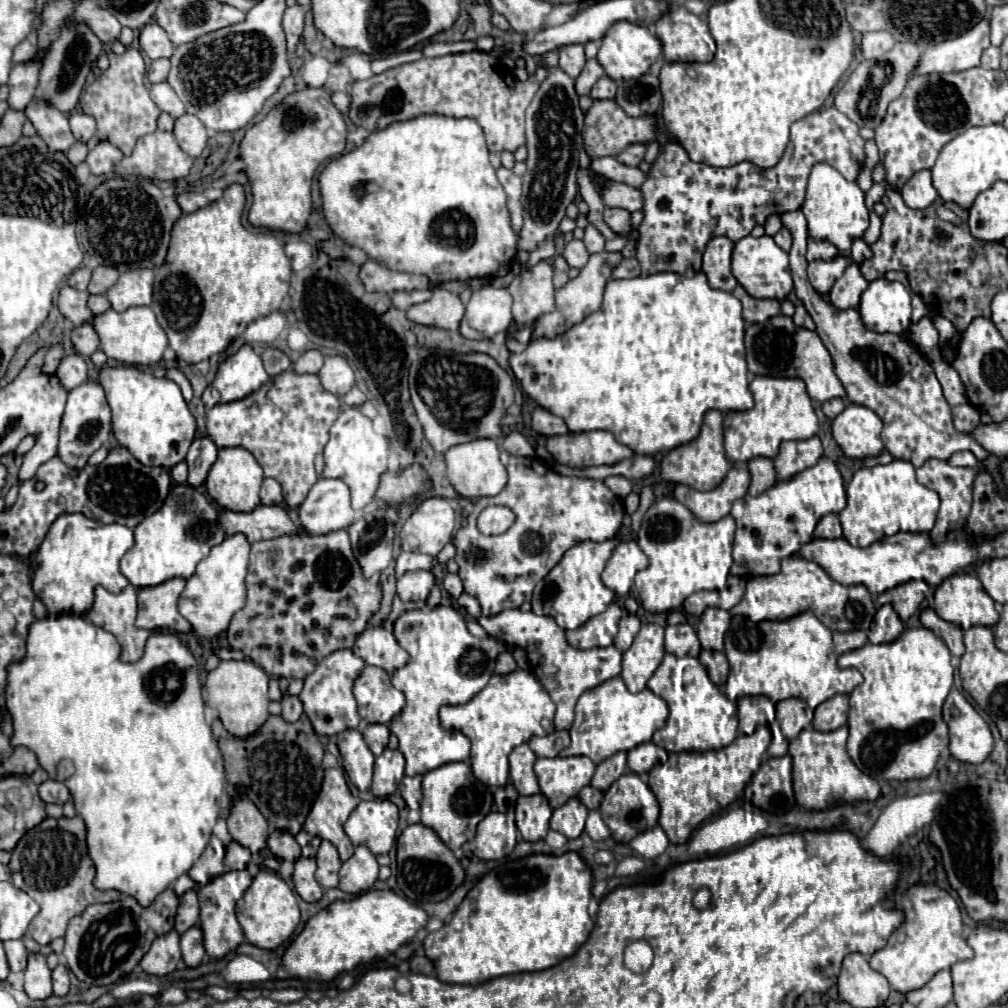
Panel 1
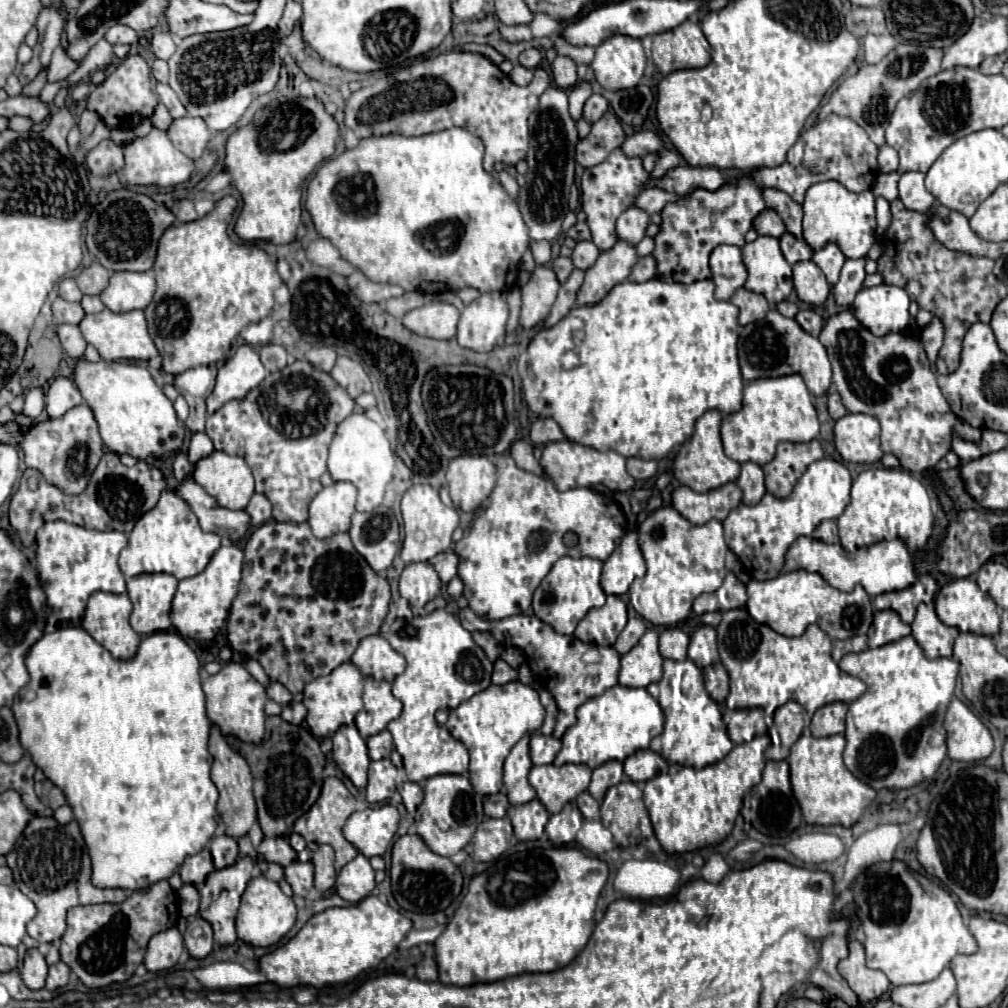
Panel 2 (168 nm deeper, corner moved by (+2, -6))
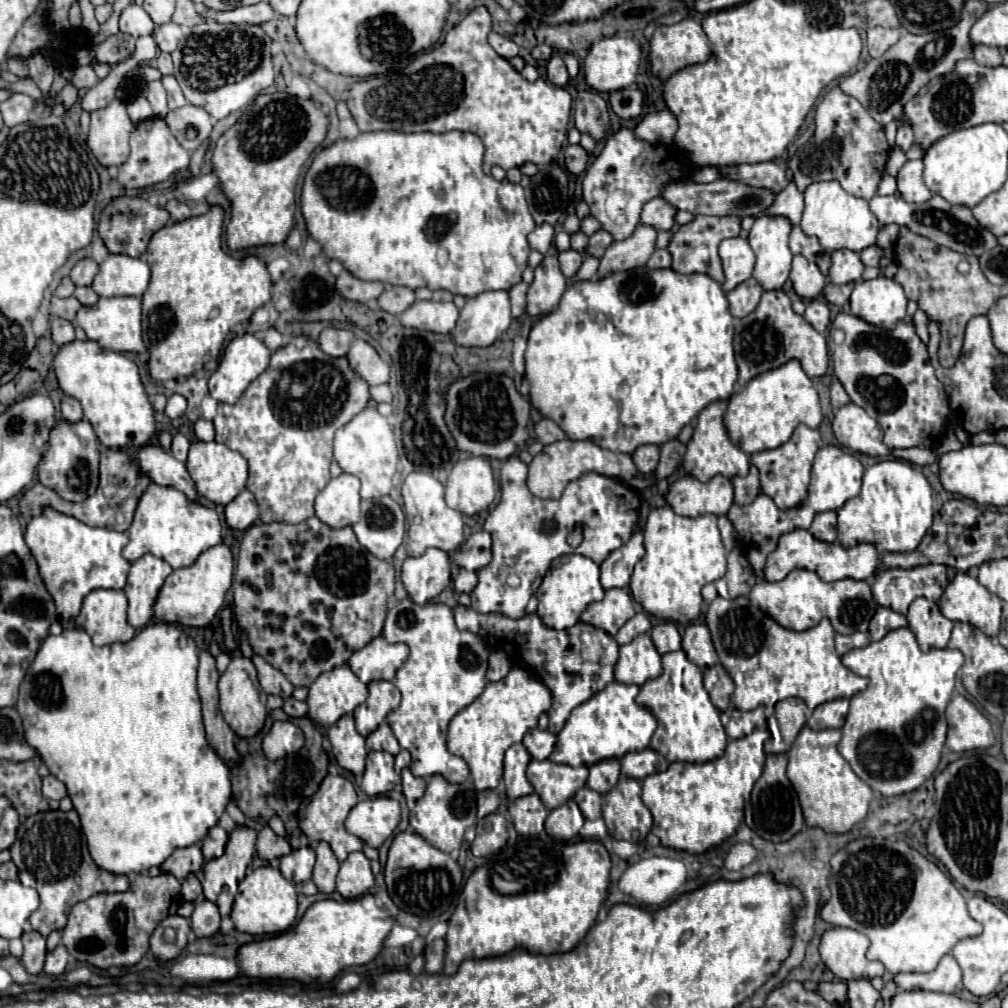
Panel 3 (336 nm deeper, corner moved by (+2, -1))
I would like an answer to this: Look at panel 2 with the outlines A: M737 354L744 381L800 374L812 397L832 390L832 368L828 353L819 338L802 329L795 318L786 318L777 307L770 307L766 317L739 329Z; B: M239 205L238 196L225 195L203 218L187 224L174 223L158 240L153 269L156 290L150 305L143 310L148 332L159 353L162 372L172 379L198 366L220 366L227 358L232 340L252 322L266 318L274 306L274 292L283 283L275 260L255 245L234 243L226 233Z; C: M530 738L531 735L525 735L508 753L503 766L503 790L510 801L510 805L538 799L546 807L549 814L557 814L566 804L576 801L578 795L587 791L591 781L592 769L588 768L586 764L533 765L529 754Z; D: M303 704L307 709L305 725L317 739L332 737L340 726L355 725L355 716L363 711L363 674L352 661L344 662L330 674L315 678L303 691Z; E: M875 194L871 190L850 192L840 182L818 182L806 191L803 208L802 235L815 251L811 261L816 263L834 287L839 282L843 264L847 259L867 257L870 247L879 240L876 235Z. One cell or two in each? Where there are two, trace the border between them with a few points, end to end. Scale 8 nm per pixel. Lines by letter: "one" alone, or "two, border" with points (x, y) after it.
A: one
B: one
C: two, border (533, 765), (529, 770), (527, 779), (537, 798)
D: one
E: two, border (815, 251), (832, 242), (847, 258)

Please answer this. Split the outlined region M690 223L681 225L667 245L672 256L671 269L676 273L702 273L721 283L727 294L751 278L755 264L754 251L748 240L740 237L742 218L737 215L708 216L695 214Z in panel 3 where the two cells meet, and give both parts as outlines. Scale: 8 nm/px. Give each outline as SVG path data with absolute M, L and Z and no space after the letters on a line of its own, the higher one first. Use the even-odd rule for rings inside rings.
M695 214L690 223L681 225L667 245L667 251L672 256L671 269L676 273L702 273L712 277L717 283L724 282L722 262L719 256L719 246L723 239L740 236L742 218L737 215L708 216Z
M743 237L723 239L719 246L719 256L722 262L725 280L722 290L727 294L736 286L751 278L755 264L754 251Z

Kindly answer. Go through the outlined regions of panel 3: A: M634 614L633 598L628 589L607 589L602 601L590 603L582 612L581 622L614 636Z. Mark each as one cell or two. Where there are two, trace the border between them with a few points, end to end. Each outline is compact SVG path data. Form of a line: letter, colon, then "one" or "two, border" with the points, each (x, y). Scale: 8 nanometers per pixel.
A: one

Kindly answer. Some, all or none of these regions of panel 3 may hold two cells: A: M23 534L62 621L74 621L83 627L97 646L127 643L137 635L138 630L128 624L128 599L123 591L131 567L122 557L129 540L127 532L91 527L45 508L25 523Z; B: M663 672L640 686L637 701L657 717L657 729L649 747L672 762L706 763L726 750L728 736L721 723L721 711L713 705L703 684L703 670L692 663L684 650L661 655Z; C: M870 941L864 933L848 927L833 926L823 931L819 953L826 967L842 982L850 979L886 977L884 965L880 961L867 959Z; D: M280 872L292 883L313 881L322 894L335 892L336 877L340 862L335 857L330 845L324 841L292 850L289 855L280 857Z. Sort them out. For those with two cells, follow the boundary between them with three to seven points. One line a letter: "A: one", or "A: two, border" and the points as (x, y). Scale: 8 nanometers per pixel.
A: two, border (122, 590), (94, 588), (81, 601), (79, 611), (74, 620)
B: one
C: one
D: two, border (313, 847), (314, 863), (311, 878)

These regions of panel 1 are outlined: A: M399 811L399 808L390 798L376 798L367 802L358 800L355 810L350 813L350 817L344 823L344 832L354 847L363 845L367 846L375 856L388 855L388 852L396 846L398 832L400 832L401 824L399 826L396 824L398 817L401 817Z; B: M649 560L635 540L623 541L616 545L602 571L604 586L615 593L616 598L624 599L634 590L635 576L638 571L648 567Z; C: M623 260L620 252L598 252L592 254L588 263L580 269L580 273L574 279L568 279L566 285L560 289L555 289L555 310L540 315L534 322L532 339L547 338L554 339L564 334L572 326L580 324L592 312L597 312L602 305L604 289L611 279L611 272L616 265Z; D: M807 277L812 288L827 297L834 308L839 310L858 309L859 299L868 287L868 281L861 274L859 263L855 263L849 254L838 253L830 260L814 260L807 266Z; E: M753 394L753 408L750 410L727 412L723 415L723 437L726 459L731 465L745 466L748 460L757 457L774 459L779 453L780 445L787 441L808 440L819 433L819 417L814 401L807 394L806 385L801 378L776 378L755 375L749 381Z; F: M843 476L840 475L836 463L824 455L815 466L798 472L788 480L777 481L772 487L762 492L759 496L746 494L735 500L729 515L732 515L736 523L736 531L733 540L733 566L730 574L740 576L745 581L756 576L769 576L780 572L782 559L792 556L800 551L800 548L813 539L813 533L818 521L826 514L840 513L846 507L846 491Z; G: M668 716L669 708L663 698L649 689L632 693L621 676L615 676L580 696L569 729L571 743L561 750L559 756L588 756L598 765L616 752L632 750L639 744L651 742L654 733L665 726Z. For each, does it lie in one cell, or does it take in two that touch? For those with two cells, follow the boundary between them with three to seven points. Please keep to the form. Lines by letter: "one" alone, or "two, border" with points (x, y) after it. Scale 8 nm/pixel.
A: one
B: one
C: one
D: two, border (854, 263), (851, 263), (831, 286), (827, 297)
E: one
F: one
G: one

